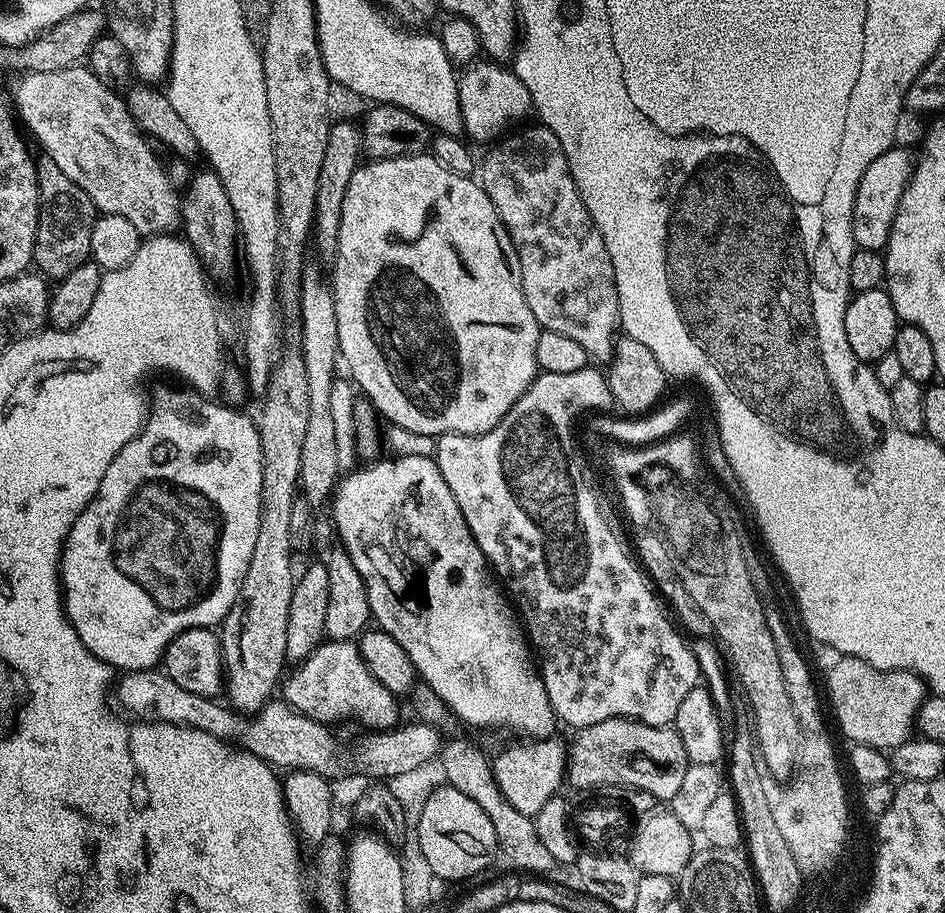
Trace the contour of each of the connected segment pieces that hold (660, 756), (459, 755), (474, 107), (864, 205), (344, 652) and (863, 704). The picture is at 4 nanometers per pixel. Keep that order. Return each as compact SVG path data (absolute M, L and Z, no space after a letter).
M619 716L606 718L606 722L594 722L594 726L579 729L575 736L576 741L568 748L566 780L576 790L619 784L646 790L660 802L670 802L674 794L678 794L689 763L675 727L646 726L646 722Z
M452 740L449 744L447 741L439 754L439 764L445 778L448 779L445 781L451 787L462 790L466 798L474 798L474 802L478 802L478 806L486 810L486 818L490 818L496 836L504 836L506 838L504 842L520 842L520 834L522 834L522 838L528 838L528 842L536 842L532 834L526 834L536 828L535 819L522 814L519 810L514 810L514 806L506 802L502 790L498 790L498 782L492 776L492 760L484 757L482 749L475 748L464 740Z
M476 60L459 77L459 105L462 106L465 135L491 143L513 129L516 122L533 111L532 99L515 71L497 61Z
M893 146L887 148L870 166L866 166L866 174L858 182L858 190L854 194L852 207L852 237L857 248L874 250L883 253L888 247L890 226L894 226L894 214L898 214L898 206L906 186L912 181L914 156L904 148Z
M325 639L293 668L296 669L283 677L282 699L296 712L329 726L335 725L335 720L348 720L351 716L364 720L368 730L391 730L401 723L398 697L370 674L353 641Z
M840 656L828 672L828 696L832 699L832 712L842 735L852 744L865 744L871 748L891 750L906 742L916 726L916 715L926 699L926 685L920 677L904 669L882 670L870 666L862 658Z

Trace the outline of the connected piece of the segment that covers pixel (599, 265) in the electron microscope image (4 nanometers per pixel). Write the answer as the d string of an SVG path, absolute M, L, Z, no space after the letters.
M533 124L533 128L513 131L488 148L490 150L484 161L478 164L478 183L486 190L490 202L494 202L494 210L516 247L522 274L522 294L526 294L530 314L534 314L541 329L555 330L557 334L570 337L573 342L582 345L582 350L586 350L593 361L608 362L612 359L612 349L616 347L621 331L614 262L610 262L610 250L606 250L602 234L594 218L590 218L590 210L586 210L582 194L578 194L562 142L558 142L554 133L543 124Z

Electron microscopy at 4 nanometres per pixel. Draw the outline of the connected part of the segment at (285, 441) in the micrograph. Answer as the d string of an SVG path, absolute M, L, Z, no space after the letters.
M292 350L279 357L272 365L268 386L262 393L264 405L260 408L256 429L262 446L262 498L260 499L260 521L258 539L254 542L254 554L250 554L250 566L240 583L236 604L219 625L220 651L224 653L224 674L226 677L227 707L245 714L263 708L273 699L275 690L286 672L286 622L290 614L290 598L296 585L292 572L292 551L294 545L290 536L290 510L298 498L300 467L302 466L302 441L306 426L310 422L310 386L306 382L306 366L299 351Z

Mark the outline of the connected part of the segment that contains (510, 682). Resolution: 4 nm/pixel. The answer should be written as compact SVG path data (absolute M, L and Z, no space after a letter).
M396 456L392 460L377 459L365 463L364 468L343 477L337 483L334 495L330 500L332 520L336 523L336 532L340 535L339 543L345 552L350 554L358 574L362 574L362 582L366 586L366 594L372 611L371 619L376 620L383 631L388 632L406 650L410 662L416 668L417 677L446 702L457 721L473 724L476 728L513 728L516 732L525 732L528 738L549 737L552 727L557 727L558 721L552 713L550 698L546 694L544 680L534 659L533 649L525 633L523 623L517 609L510 603L509 597L502 591L497 577L494 575L488 560L482 554L478 542L474 542L474 534L470 534L470 526L466 526L466 518L462 518L462 510L458 510L458 502L454 502L454 494L450 494L450 486L446 486L446 478L442 478L442 470L438 470L432 456Z

